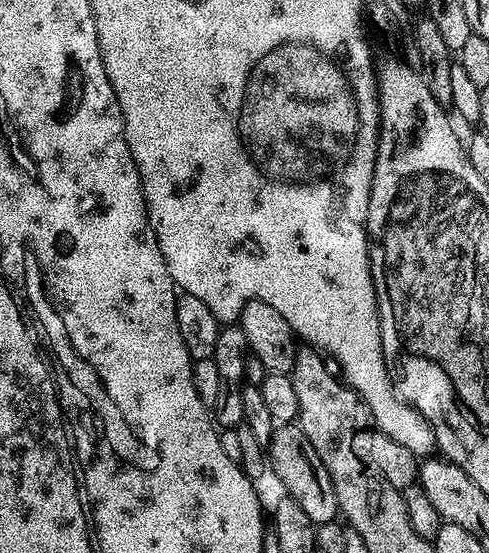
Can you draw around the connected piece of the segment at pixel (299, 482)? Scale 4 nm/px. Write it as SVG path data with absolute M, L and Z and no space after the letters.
M287 423L285 427L276 427L273 430L266 455L270 460L270 470L282 477L282 485L286 485L288 496L302 505L306 517L310 517L314 525L331 523L337 518L336 494L330 481L330 473L326 465L322 465L322 457L314 453L314 445L306 441L306 433L302 433L296 423Z

